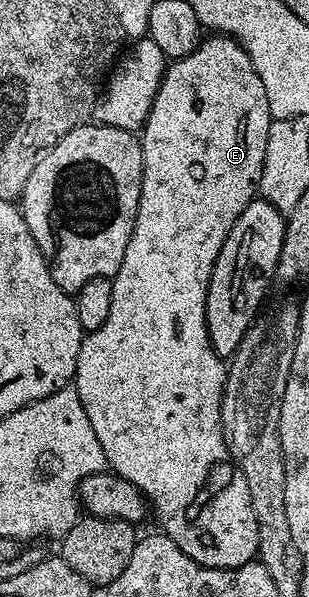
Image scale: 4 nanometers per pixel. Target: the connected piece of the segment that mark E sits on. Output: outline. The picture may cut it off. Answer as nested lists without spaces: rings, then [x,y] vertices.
[[[207,35],[194,52],[167,63],[166,72],[152,102],[152,110],[140,129],[144,158],[140,206],[128,250],[124,250],[124,262],[120,262],[120,270],[112,278],[112,311],[108,313],[108,322],[104,322],[100,330],[83,335],[72,381],[73,387],[77,388],[80,394],[80,402],[84,402],[84,414],[88,414],[92,430],[96,430],[96,438],[104,450],[109,471],[123,476],[137,486],[146,497],[152,516],[162,523],[161,531],[170,536],[172,542],[176,542],[176,546],[180,546],[180,550],[188,554],[188,558],[209,568],[239,568],[251,563],[258,555],[258,523],[252,510],[252,494],[248,494],[248,482],[244,482],[244,474],[231,458],[226,436],[222,432],[222,392],[226,388],[227,365],[223,357],[218,356],[210,345],[206,325],[206,299],[208,282],[212,278],[212,266],[216,266],[222,244],[228,238],[232,226],[236,226],[236,218],[244,214],[244,206],[256,199],[271,119],[268,94],[264,94],[264,82],[260,82],[260,74],[256,74],[252,58],[248,58],[248,54],[234,37]]]

